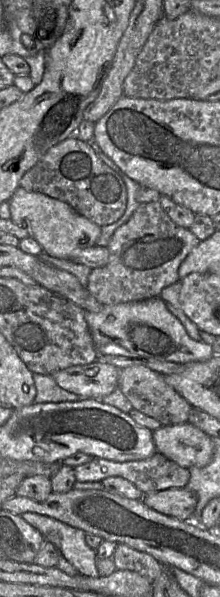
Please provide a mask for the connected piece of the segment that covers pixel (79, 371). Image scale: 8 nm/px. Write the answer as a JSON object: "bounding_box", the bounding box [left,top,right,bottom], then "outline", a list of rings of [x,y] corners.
{"bounding_box":[51,360,120,399],"outline":[[[96,360],[56,371],[51,376],[69,392],[83,398],[102,399],[118,387],[120,370],[112,364]]]}

